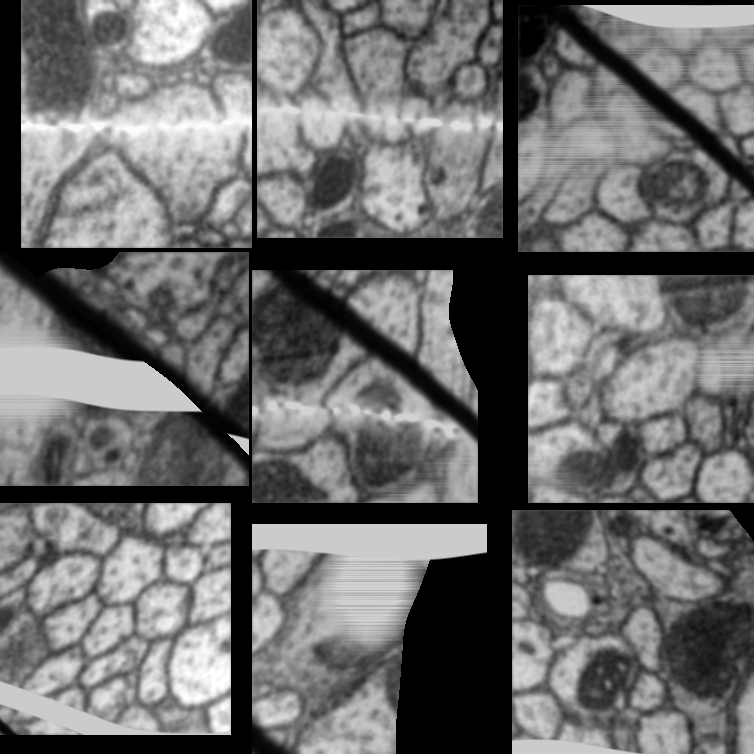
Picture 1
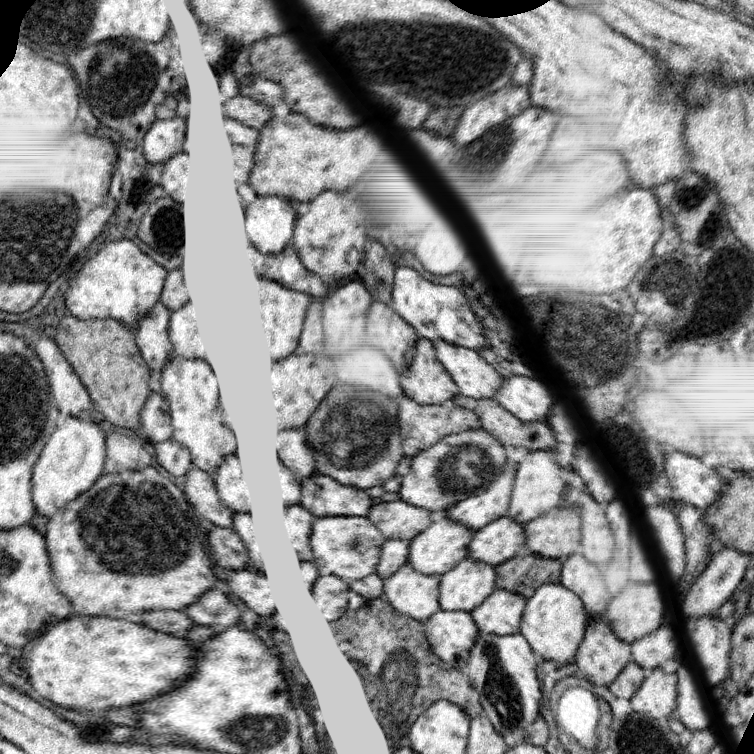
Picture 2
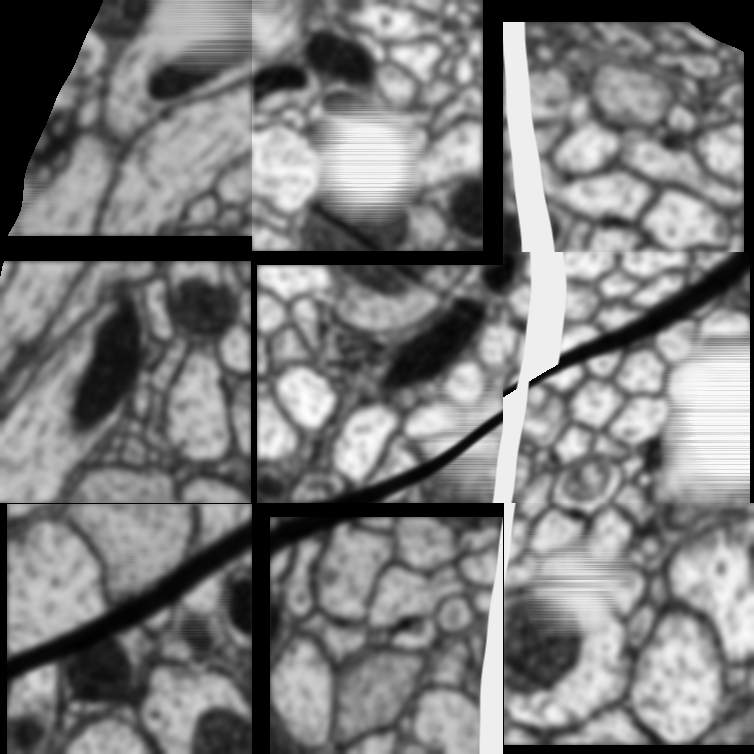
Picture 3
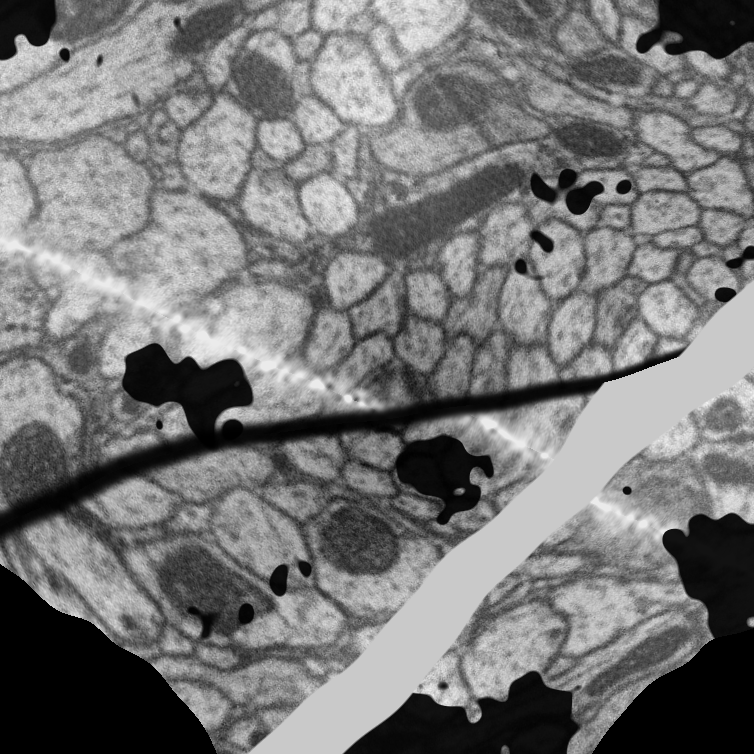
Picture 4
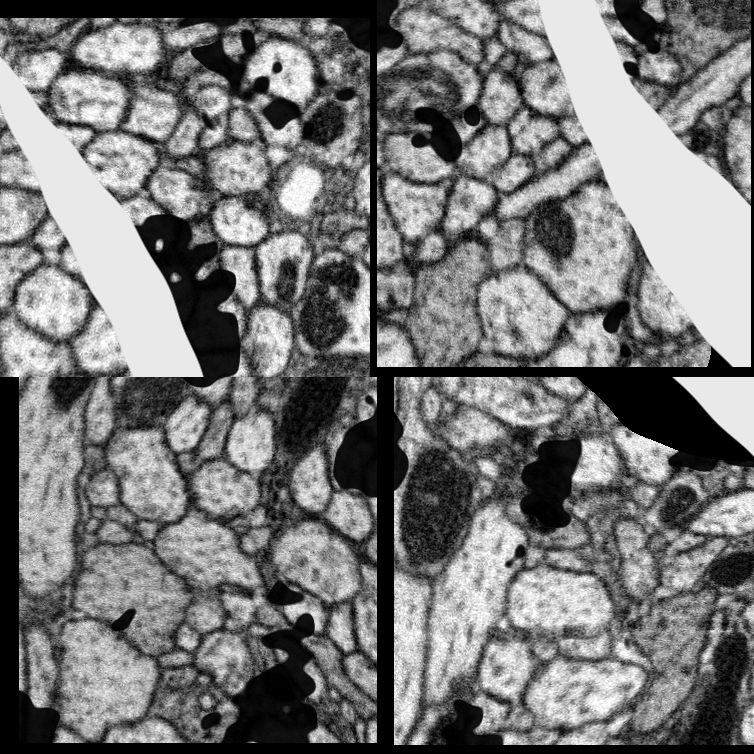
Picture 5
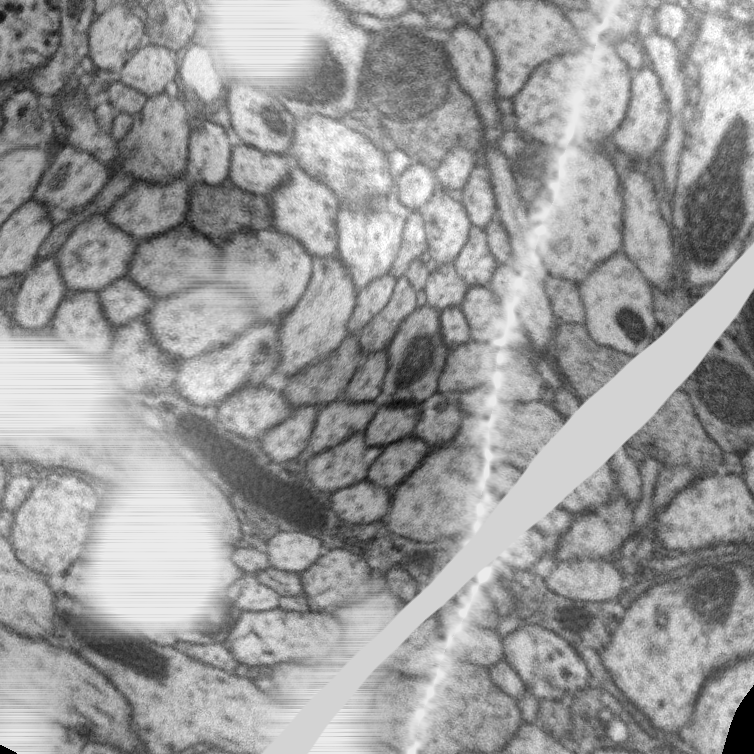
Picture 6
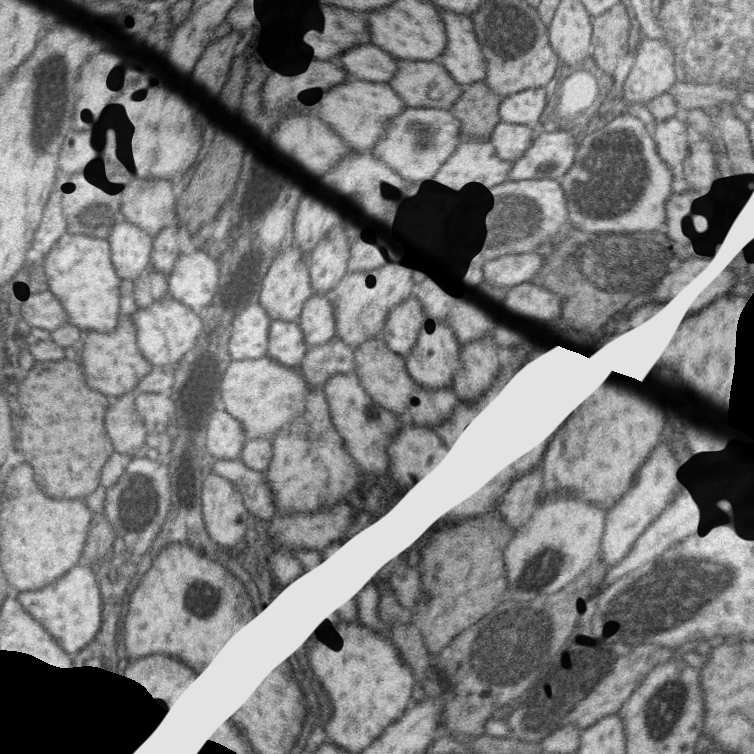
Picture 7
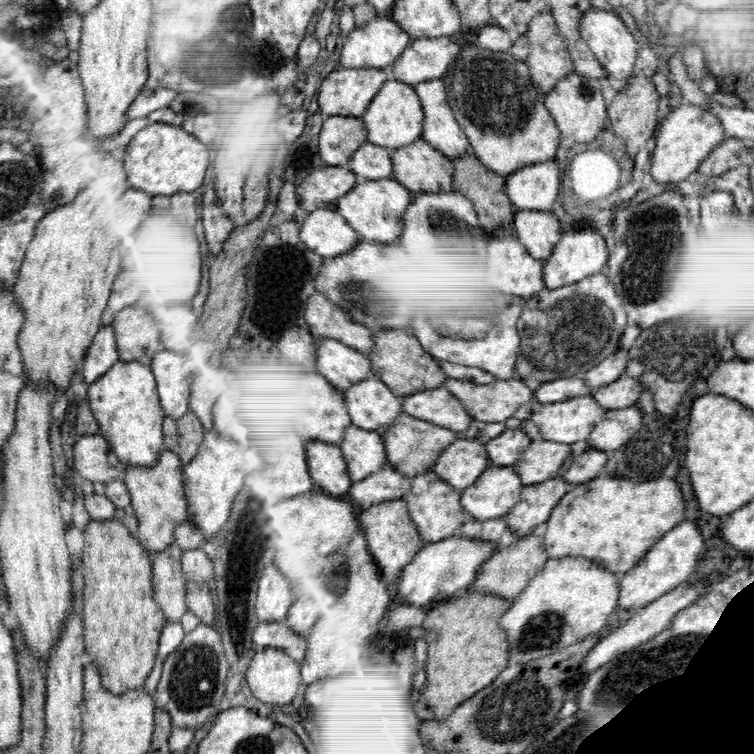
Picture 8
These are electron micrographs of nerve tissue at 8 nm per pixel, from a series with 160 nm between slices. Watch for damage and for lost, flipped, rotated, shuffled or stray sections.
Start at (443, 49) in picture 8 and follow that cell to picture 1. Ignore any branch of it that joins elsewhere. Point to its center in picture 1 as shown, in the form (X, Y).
(162, 612)

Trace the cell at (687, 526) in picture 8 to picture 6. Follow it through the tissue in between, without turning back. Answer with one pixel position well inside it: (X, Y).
(645, 238)

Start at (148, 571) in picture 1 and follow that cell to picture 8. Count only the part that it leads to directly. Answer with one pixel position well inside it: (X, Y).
(378, 44)

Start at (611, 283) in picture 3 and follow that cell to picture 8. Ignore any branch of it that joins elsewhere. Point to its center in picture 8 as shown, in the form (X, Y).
(372, 162)

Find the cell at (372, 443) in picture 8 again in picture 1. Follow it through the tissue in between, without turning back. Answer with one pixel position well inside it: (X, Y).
(620, 199)

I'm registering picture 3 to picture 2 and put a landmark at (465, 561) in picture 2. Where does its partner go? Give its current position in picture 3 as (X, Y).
(630, 380)

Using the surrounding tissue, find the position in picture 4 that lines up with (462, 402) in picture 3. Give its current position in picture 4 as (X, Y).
(465, 275)

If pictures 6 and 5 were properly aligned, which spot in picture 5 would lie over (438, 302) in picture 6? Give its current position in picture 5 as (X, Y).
(477, 100)

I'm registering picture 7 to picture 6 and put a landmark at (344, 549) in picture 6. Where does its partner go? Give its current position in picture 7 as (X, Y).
(206, 323)

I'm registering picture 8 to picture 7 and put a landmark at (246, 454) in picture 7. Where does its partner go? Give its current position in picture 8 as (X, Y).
(299, 613)

